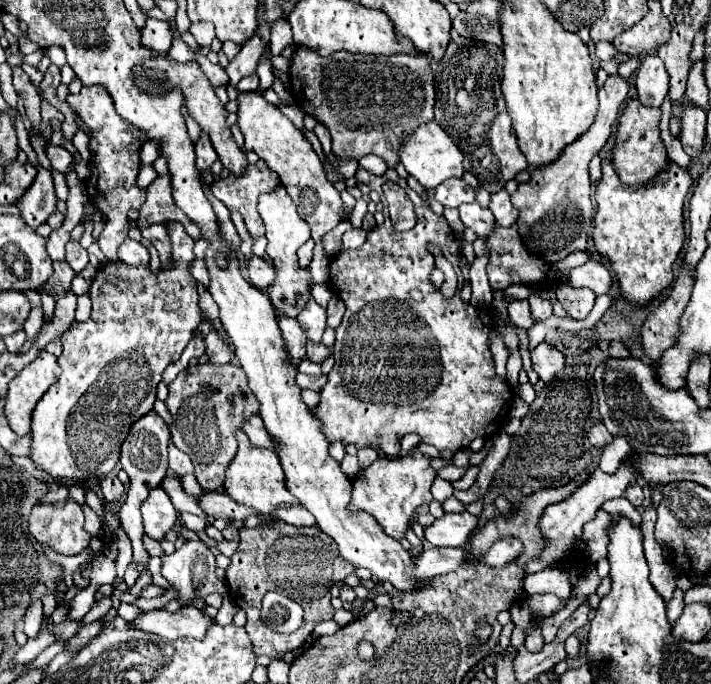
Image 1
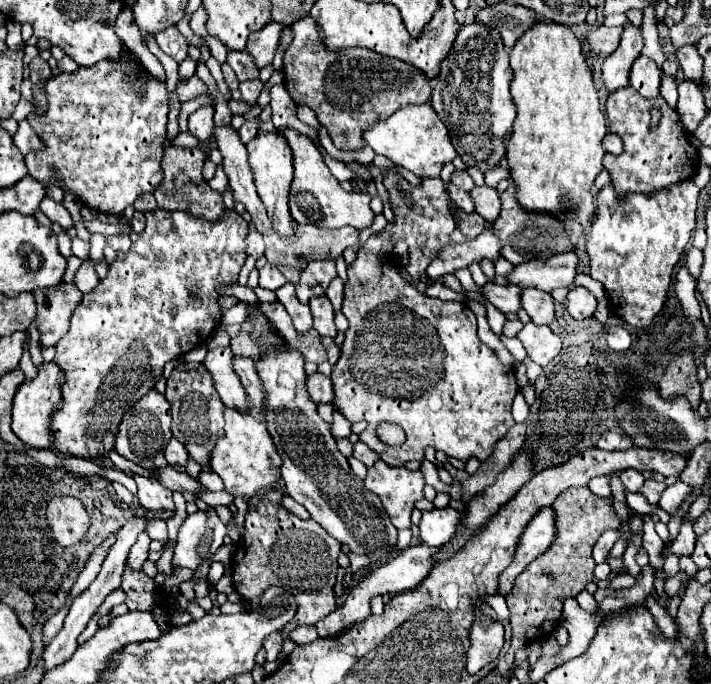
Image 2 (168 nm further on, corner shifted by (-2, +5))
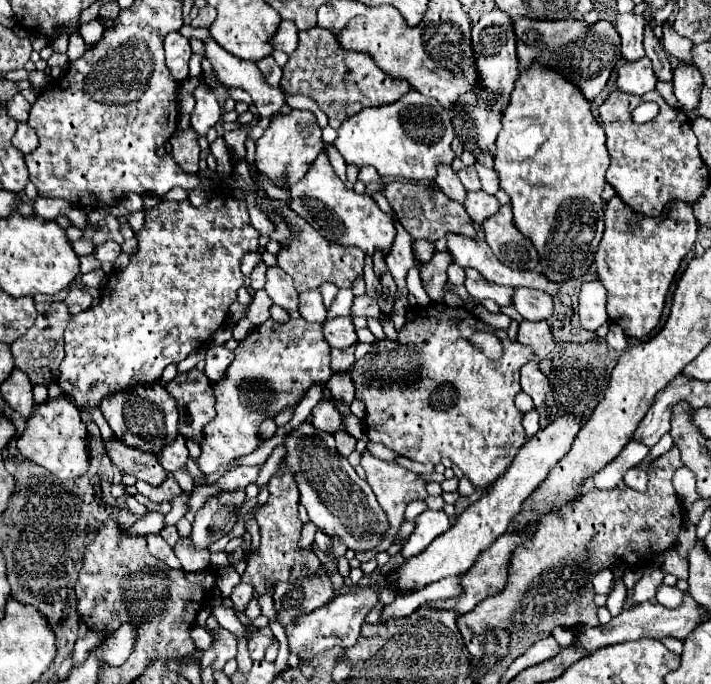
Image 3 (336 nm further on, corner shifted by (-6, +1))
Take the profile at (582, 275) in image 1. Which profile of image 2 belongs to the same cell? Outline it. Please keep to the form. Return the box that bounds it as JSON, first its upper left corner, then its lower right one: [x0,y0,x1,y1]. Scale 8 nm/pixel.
[508,253,578,291]

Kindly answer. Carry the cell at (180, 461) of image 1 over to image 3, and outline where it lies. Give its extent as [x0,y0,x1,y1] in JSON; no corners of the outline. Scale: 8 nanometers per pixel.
[160,435,188,473]

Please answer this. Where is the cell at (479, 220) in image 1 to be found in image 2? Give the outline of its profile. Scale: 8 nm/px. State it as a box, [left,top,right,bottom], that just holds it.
[448,183,474,213]

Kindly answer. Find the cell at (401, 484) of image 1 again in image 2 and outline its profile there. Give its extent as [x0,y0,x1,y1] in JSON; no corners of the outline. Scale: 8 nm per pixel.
[364,461,424,529]

